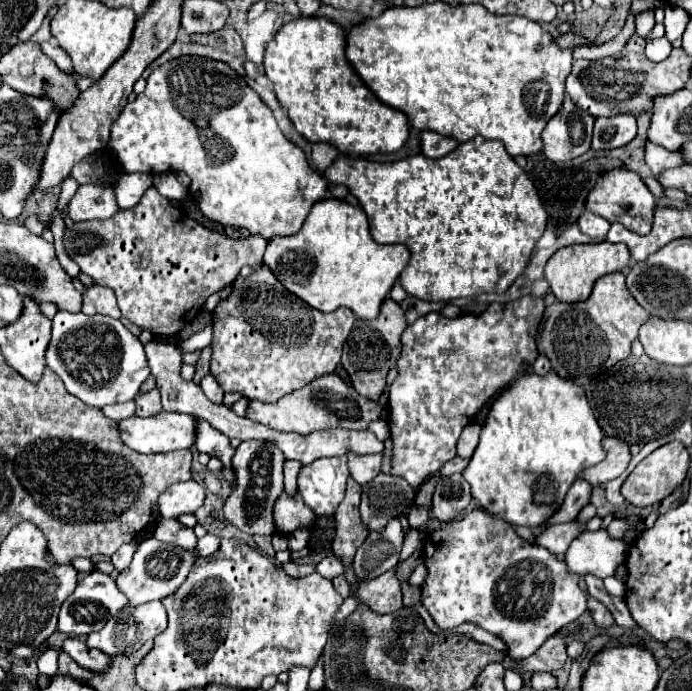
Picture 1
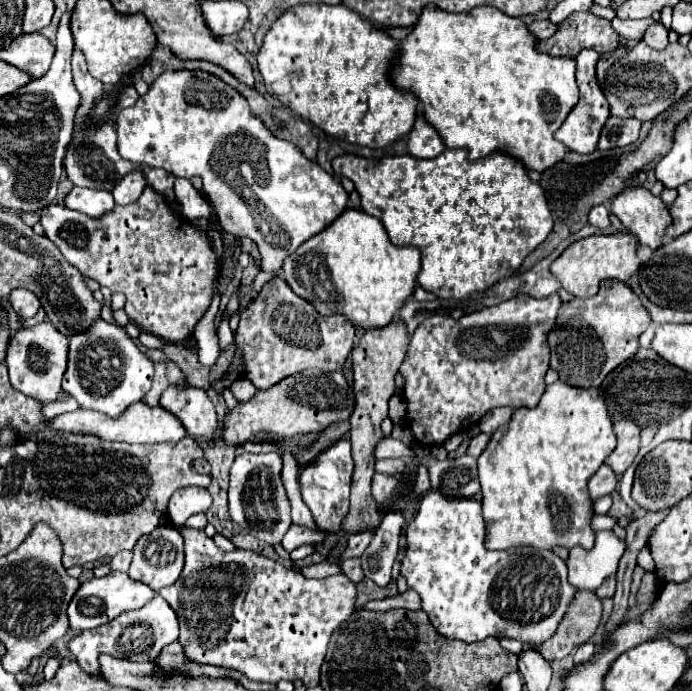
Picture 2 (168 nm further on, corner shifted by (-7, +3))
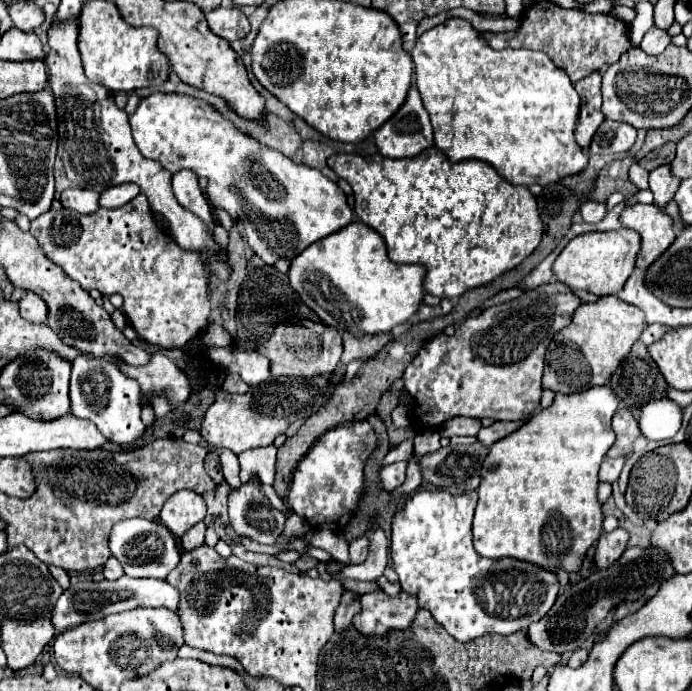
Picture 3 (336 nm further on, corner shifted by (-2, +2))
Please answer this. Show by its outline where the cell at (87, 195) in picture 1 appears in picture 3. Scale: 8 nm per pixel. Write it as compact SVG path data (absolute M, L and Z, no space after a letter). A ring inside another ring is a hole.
M64 189L60 195L60 201L66 209L78 211L78 213L94 213L98 209L98 193L88 189Z

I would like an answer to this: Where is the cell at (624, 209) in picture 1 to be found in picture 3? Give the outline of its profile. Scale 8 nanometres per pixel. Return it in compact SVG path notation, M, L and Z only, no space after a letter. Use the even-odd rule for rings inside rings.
M638 203L634 207L626 207L620 221L624 227L638 231L642 237L642 247L636 259L636 267L640 271L646 271L676 239L674 221L668 213L660 213L656 205Z

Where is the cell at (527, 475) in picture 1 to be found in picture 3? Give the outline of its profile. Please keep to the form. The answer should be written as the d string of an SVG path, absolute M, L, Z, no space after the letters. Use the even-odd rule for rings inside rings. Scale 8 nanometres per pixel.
M610 385L590 387L574 395L556 395L548 409L532 415L512 437L490 447L480 471L478 505L474 513L474 549L482 557L512 557L534 563L550 573L576 573L582 567L586 551L602 533L602 505L596 497L598 469L614 443L610 419L618 409L618 397Z

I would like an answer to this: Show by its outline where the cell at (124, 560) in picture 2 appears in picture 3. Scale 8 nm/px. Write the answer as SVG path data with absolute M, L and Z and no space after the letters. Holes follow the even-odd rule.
M110 557L110 559L106 561L106 565L104 565L104 577L106 577L108 581L116 581L116 579L120 579L122 575L124 575L122 565L116 561L116 557Z

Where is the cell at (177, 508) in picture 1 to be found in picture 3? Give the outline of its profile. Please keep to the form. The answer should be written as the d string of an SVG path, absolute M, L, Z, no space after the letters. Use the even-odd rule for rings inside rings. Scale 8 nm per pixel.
M178 491L164 503L160 511L160 521L174 533L174 537L182 537L190 527L202 521L206 515L206 503L198 493Z

